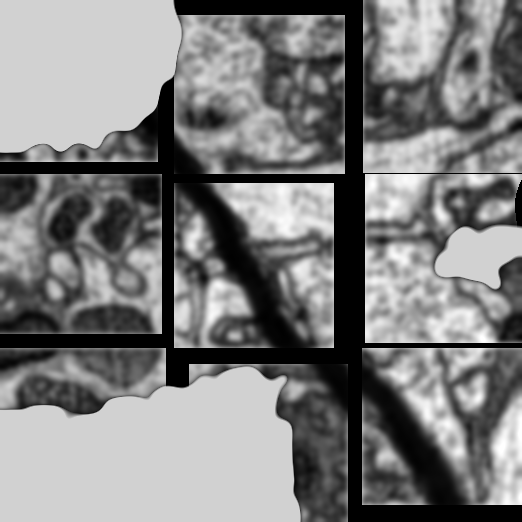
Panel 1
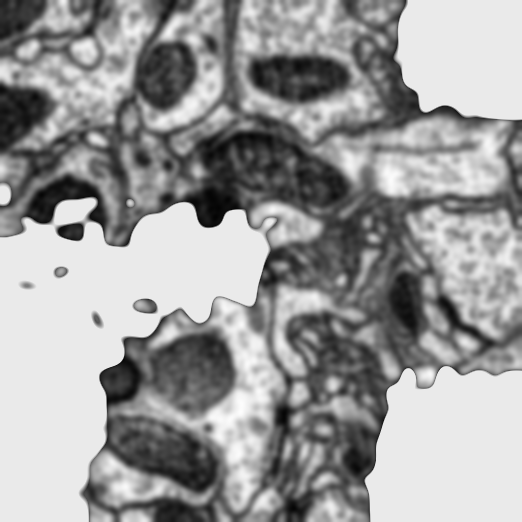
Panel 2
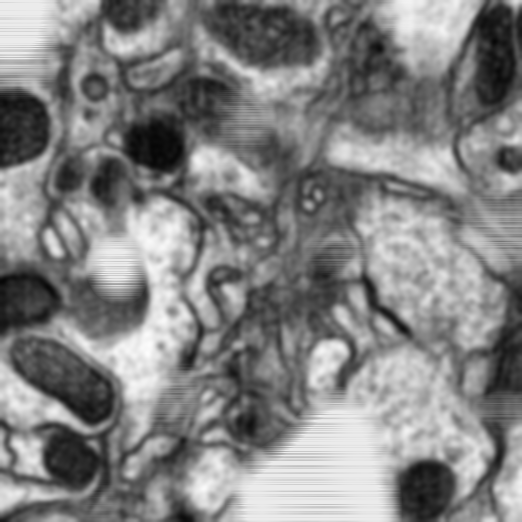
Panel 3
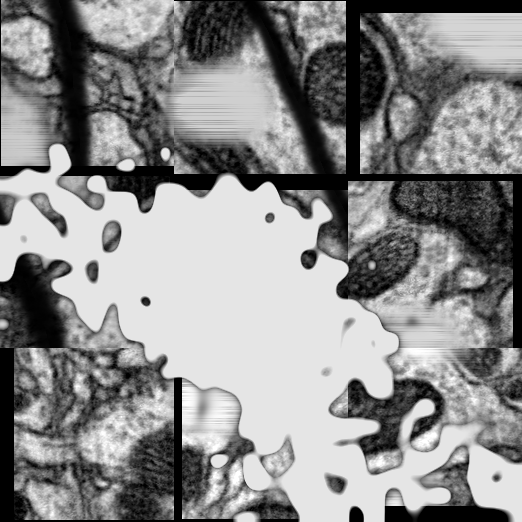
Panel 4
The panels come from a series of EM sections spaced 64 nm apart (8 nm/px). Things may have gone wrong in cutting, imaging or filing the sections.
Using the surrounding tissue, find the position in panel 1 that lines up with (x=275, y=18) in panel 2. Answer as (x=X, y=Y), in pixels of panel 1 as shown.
(x=188, y=55)

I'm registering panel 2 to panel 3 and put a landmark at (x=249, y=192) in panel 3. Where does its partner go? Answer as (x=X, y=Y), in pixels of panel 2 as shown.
(x=313, y=237)

